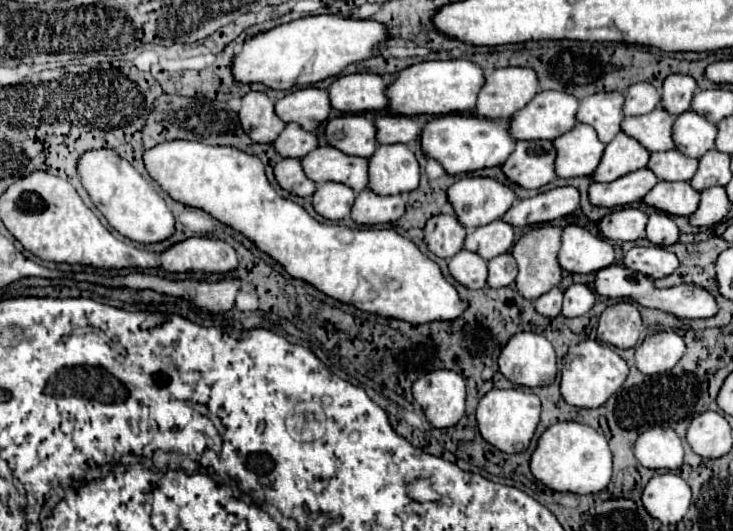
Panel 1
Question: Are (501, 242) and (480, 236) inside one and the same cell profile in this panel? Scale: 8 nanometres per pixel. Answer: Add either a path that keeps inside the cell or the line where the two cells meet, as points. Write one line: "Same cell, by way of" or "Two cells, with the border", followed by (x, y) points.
Same cell, by way of (491, 241)

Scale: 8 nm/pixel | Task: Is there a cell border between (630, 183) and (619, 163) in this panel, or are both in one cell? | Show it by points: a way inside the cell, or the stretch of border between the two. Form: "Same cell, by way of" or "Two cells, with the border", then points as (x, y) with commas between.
Two cells, with the border (594, 181), (600, 183), (613, 182), (613, 180), (625, 176), (625, 174), (631, 174), (631, 172), (644, 170), (648, 167)

